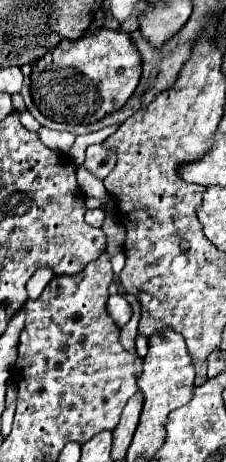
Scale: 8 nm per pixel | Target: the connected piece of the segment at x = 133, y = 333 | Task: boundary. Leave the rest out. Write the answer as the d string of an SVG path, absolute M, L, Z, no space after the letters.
M114 276L113 281L118 285L118 292L130 302L132 307L132 317L129 322L120 330L120 341L125 350L135 350L135 339L138 334L138 325L141 318L141 309L139 301L131 294L127 294L121 287L118 276Z

